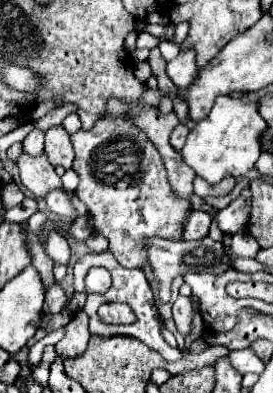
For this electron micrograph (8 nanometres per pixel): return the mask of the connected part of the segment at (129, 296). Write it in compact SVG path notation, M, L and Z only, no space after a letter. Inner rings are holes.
M104 251L104 253L100 253L100 255L92 255L92 253L90 253L90 255L84 255L82 259L78 259L78 263L74 265L74 289L76 289L76 291L86 291L84 277L86 277L86 273L90 271L90 267L104 267L104 269L108 269L110 275L112 275L112 287L110 287L106 293L92 293L92 295L88 295L88 299L86 299L84 311L86 311L88 317L90 317L90 333L92 333L92 335L100 335L100 337L132 335L132 337L144 341L144 343L146 343L148 347L152 347L154 351L158 351L164 361L170 363L170 361L179 360L183 356L183 353L171 347L164 341L164 337L160 335L160 323L162 323L162 321L160 321L158 311L156 311L156 307L154 307L152 291L150 291L150 285L148 285L144 273L142 273L140 269L126 269L126 267L122 267L122 265L112 257L110 251ZM108 301L110 301L110 303L112 303L112 301L116 301L116 303L126 303L126 305L134 311L136 321L130 323L130 325L108 325L108 323L100 321L98 315L96 315L96 311L98 311L98 307L100 307L102 303L108 303Z

